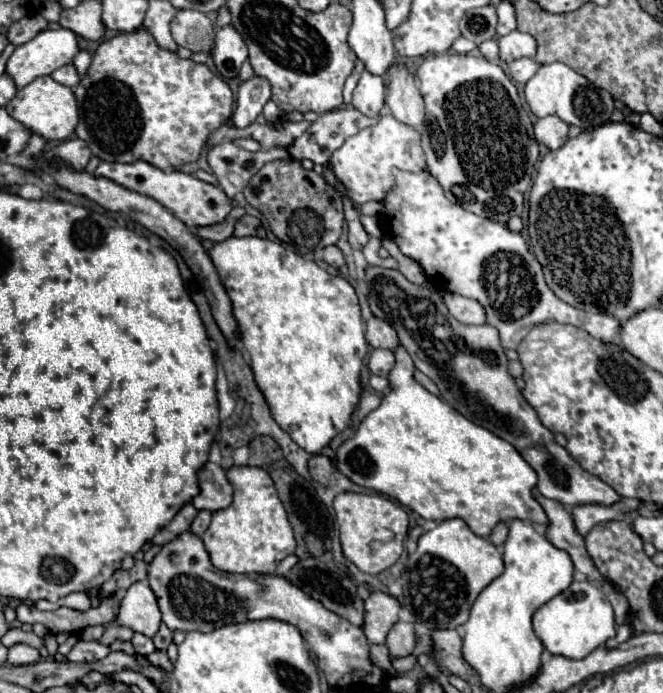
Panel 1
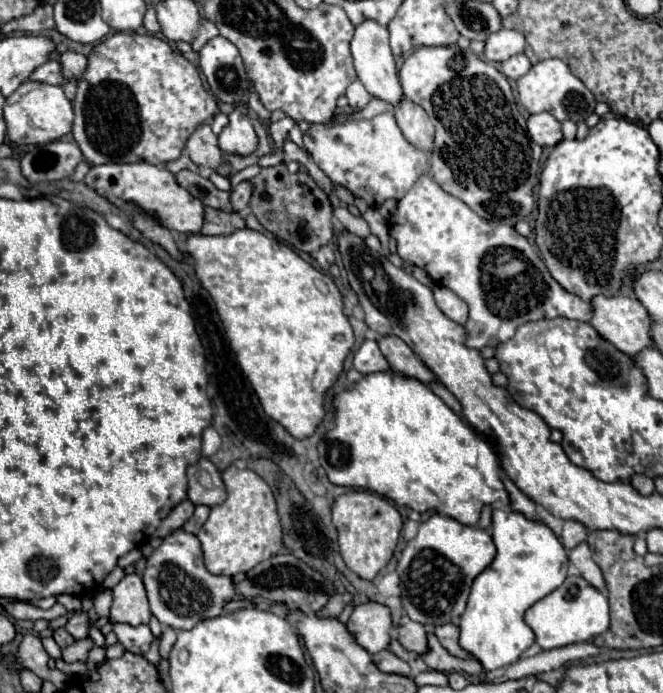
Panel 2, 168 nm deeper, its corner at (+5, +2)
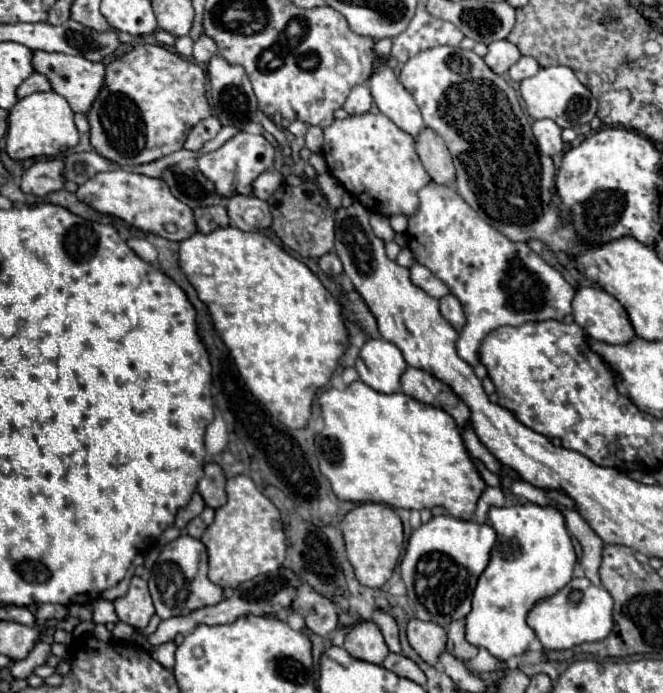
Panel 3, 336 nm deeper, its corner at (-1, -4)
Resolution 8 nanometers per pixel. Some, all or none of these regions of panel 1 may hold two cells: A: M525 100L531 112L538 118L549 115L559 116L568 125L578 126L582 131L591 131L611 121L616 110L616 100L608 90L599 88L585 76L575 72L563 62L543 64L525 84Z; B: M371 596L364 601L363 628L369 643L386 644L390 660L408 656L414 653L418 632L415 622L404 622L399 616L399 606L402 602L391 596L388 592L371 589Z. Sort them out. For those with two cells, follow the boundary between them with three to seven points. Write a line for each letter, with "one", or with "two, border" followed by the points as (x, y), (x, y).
A: one
B: two, border (401, 619), (388, 630), (384, 642)

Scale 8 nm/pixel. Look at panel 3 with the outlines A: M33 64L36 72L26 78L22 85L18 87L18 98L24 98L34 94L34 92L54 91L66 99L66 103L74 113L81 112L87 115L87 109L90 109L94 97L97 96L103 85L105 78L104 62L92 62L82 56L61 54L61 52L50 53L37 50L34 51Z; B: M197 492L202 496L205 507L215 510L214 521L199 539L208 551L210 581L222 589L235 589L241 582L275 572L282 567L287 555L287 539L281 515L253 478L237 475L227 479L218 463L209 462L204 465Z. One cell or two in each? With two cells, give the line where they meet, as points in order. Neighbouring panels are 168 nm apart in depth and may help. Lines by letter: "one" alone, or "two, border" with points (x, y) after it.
A: two, border (36, 72), (39, 71), (49, 81), (52, 90)
B: two, border (227, 479), (224, 487), (226, 501), (215, 511)

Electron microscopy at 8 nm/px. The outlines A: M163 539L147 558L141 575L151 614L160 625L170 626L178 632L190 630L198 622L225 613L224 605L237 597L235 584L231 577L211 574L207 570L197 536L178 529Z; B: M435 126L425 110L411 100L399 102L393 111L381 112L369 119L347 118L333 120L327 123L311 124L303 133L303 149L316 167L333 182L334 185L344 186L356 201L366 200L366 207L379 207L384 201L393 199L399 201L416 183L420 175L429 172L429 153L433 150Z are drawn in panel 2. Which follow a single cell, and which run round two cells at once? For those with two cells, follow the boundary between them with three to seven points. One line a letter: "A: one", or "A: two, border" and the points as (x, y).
A: one
B: two, border (393, 111), (393, 116), (401, 133), (415, 147), (428, 153)

